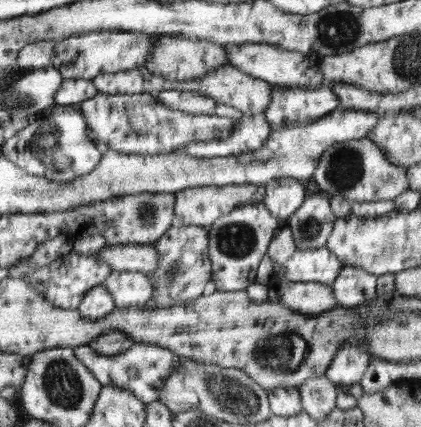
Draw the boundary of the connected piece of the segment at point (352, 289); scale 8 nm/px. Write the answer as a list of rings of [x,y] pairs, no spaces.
[[[343,266],[332,290],[338,306],[351,308],[369,302],[376,294],[377,276],[363,269]]]

